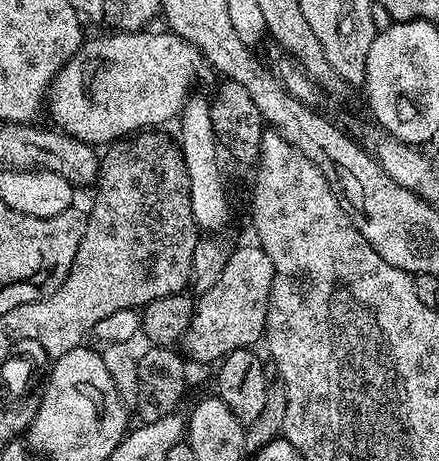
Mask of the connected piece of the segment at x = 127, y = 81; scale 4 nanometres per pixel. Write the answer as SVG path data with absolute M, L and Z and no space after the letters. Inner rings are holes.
M118 30L113 33L115 36L98 36L80 45L77 54L50 83L48 116L50 112L59 129L86 144L106 146L139 131L164 126L162 124L181 115L192 92L190 86L204 68L204 57L194 45L169 30L150 31Z

